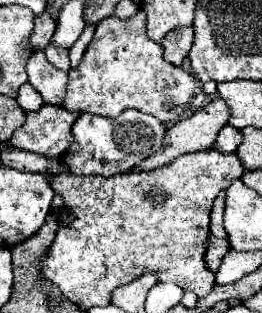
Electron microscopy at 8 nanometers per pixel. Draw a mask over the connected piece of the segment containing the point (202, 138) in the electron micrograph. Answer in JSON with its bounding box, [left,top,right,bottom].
[134,98,230,172]

